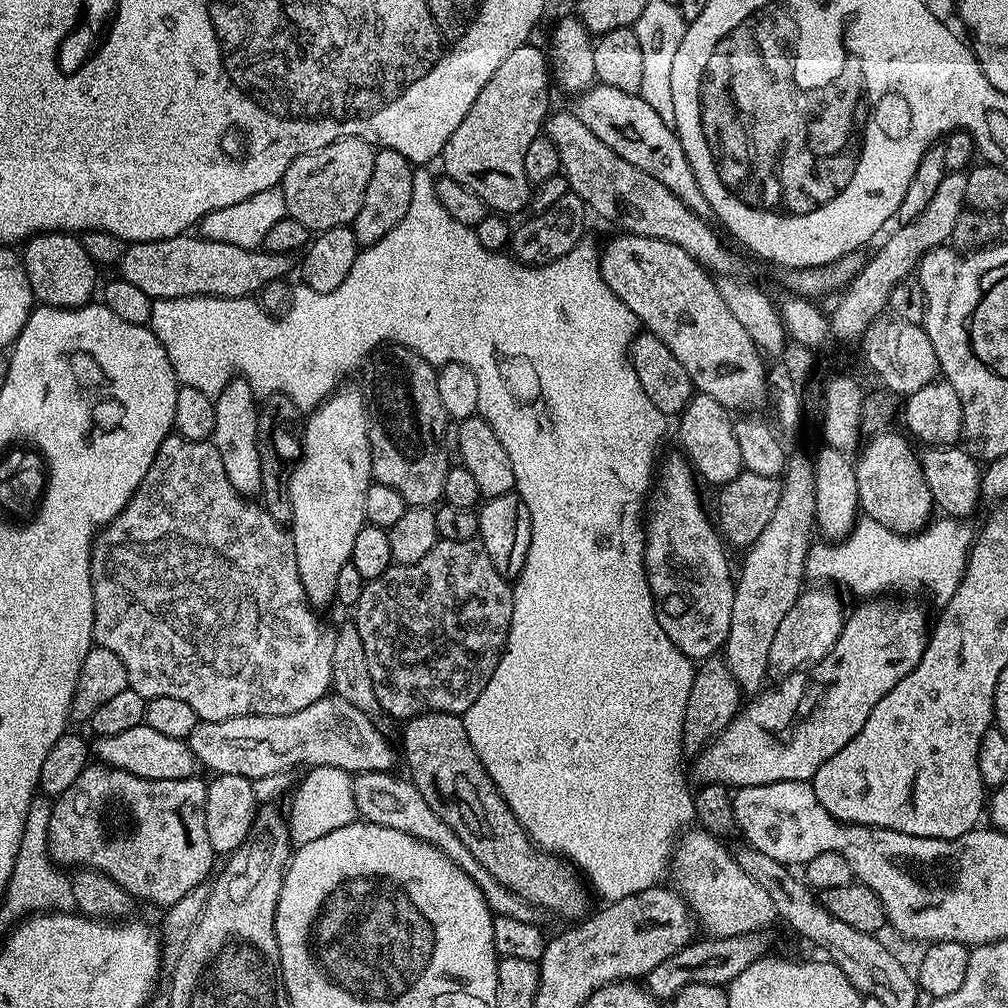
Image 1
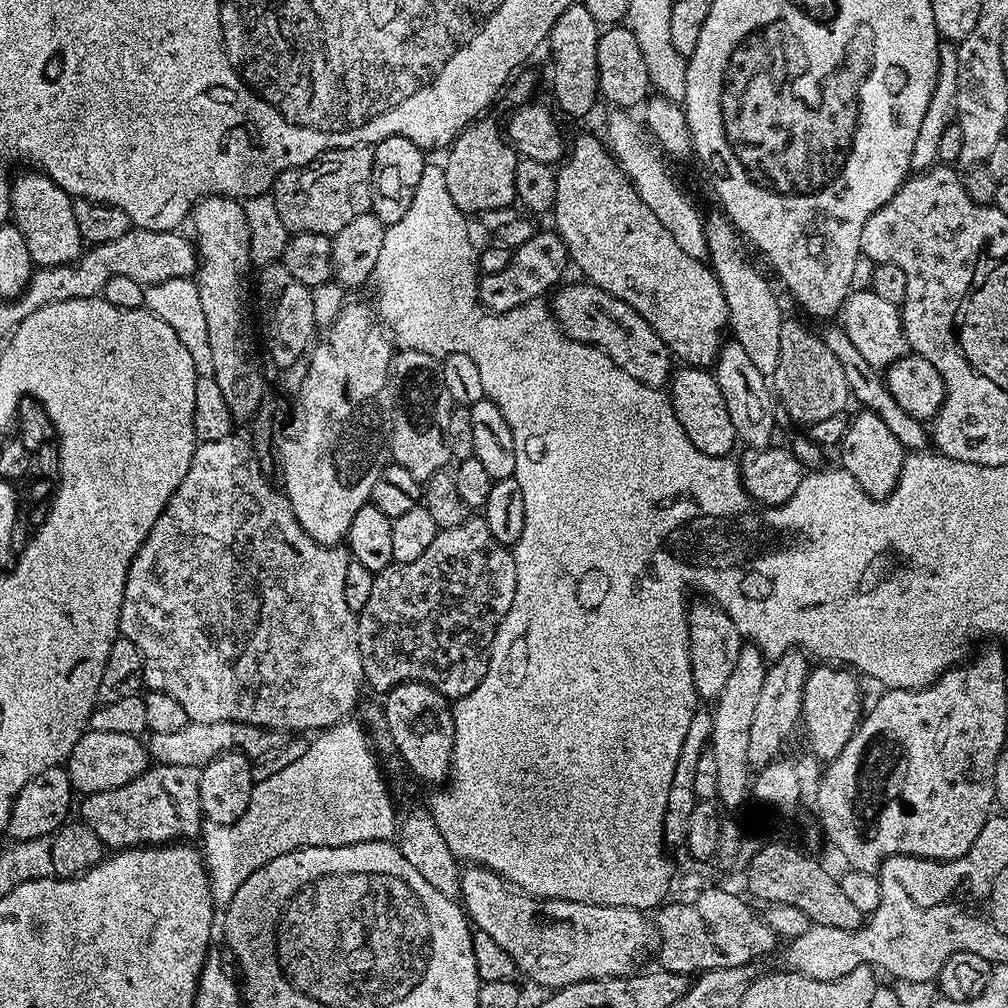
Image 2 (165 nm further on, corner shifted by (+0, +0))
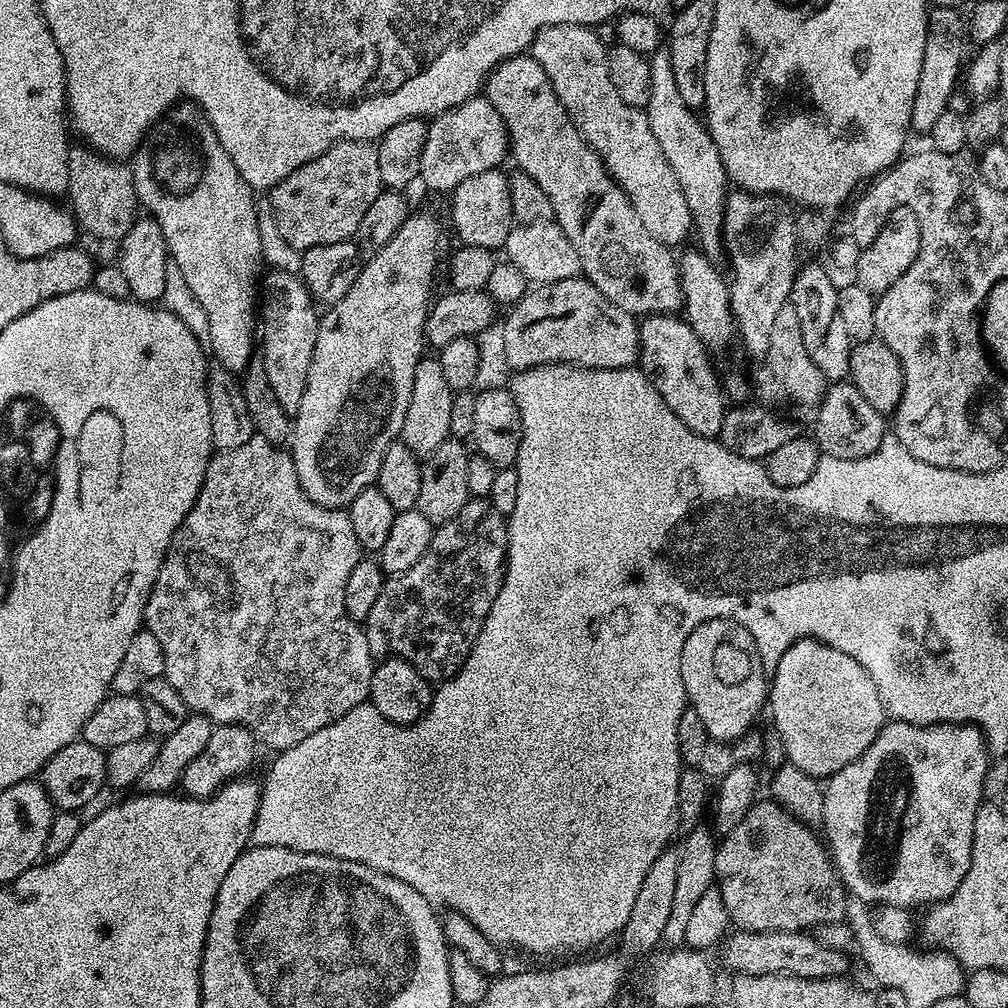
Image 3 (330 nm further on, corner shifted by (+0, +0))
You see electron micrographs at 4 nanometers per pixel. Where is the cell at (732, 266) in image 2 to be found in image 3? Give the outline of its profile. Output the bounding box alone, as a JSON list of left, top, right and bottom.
[644,46,730,260]

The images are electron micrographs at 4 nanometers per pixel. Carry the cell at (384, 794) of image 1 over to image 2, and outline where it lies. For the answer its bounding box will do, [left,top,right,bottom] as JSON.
[459,866,656,990]

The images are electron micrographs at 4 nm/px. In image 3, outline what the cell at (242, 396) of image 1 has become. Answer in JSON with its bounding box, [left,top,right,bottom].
[130,102,262,373]

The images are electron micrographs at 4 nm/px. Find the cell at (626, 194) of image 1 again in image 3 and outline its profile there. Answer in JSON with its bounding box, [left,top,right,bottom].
[418,94,510,194]

